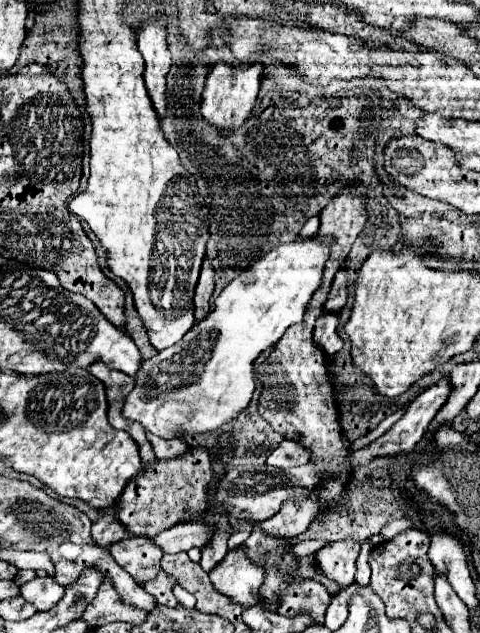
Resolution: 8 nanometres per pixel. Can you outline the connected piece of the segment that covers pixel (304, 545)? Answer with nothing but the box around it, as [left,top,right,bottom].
[295,539,329,557]

